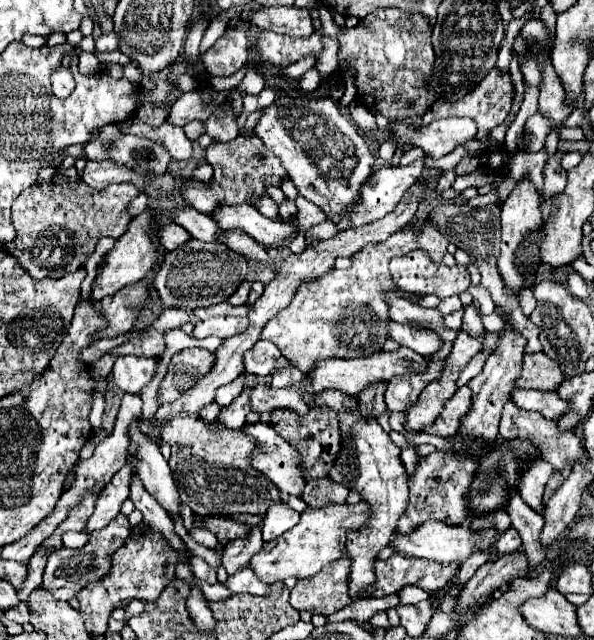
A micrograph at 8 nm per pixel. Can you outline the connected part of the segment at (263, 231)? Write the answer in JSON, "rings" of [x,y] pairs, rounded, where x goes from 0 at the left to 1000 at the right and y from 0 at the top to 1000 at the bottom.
{"rings":[[[424,319],[367,322],[367,331],[354,334],[374,359],[404,356],[444,384],[478,384],[498,372],[498,356],[478,347],[461,347],[441,338]]]}

